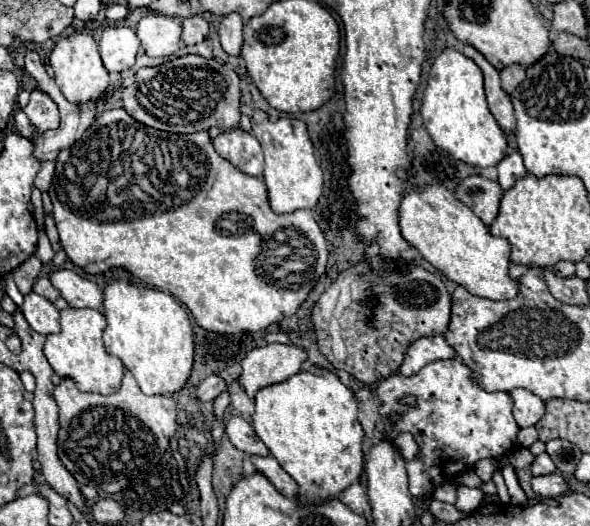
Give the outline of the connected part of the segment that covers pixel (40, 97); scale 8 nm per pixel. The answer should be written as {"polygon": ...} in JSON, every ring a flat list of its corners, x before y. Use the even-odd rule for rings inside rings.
{"polygon":[[38,89,30,93,30,103,24,107,24,113,28,115,30,123,36,127,38,133,60,127,60,115,56,103]]}

